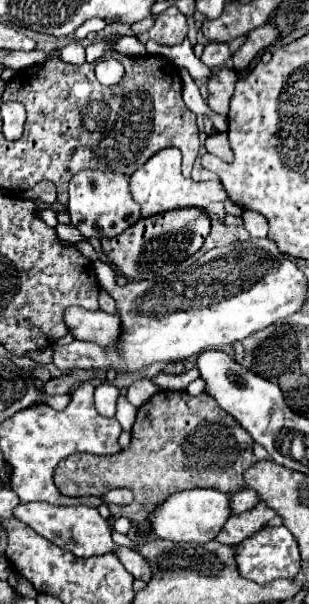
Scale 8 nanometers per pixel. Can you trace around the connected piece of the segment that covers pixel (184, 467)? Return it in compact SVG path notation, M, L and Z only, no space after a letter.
M159 392L147 404L143 404L137 412L137 420L131 434L131 444L113 456L95 456L95 454L73 454L65 458L55 468L55 484L63 494L71 490L115 490L129 488L133 492L133 502L125 506L109 506L115 508L115 518L129 518L137 522L137 532L147 536L153 532L151 514L175 492L183 492L189 488L221 488L227 494L235 494L245 488L243 472L253 466L257 460L253 456L253 438L229 416L223 408L217 408L217 402L209 394L189 396L187 392Z

